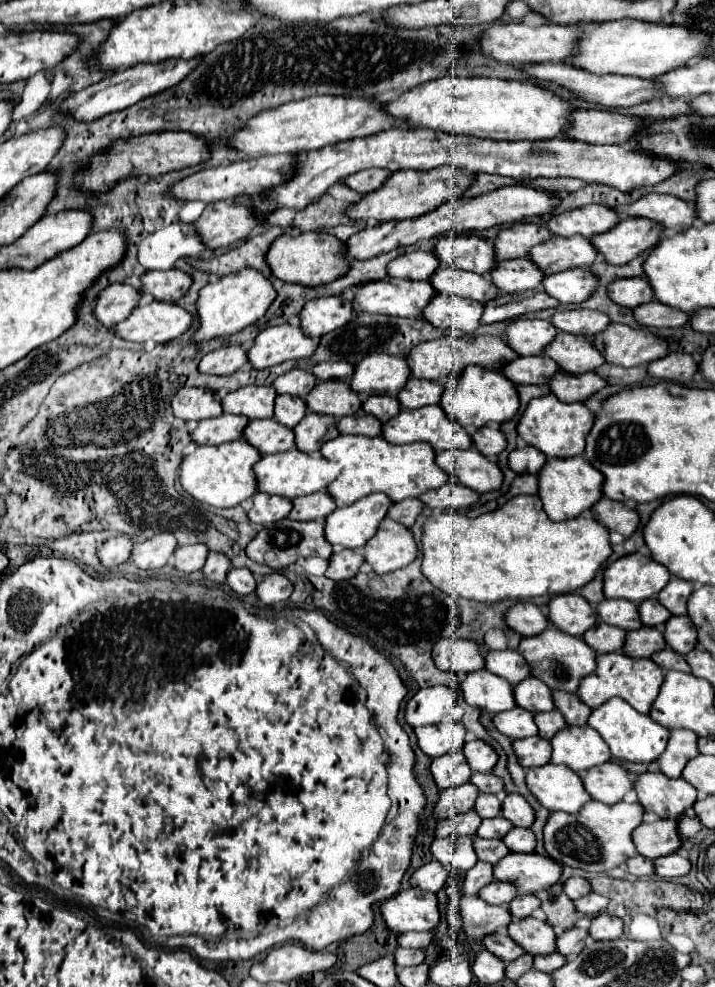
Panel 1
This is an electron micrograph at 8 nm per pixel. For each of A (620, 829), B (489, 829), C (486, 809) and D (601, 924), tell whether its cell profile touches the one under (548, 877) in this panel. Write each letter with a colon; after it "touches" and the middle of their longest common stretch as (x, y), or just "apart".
A: touches (555, 860)
B: apart
C: apart
D: apart

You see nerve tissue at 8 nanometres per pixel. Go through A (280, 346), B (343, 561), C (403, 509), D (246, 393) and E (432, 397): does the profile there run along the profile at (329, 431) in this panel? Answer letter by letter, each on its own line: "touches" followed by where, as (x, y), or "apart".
A: apart
B: apart
C: apart
D: apart
E: apart

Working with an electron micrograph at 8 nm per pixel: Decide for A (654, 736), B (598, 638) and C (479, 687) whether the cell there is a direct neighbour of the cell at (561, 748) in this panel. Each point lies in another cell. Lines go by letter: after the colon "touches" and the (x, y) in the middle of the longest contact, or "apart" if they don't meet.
A: touches (601, 736)
B: apart
C: apart

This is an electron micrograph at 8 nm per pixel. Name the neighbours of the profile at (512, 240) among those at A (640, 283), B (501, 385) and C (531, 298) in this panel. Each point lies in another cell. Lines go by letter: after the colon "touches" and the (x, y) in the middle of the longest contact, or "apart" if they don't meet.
A: apart
B: apart
C: apart

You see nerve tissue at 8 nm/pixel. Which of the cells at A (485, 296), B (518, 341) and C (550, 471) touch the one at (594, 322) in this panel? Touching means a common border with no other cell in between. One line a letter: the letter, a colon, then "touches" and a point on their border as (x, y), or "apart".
A: apart
B: touches (554, 325)
C: apart

